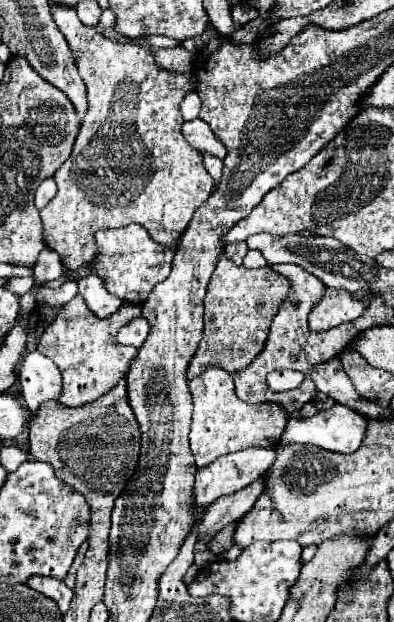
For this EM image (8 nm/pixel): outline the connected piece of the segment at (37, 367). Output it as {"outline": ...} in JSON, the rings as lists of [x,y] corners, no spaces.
{"outline":[[[38,350],[24,356],[18,368],[18,380],[20,380],[20,394],[30,412],[36,412],[38,406],[46,400],[60,398],[62,374],[58,366]]]}

